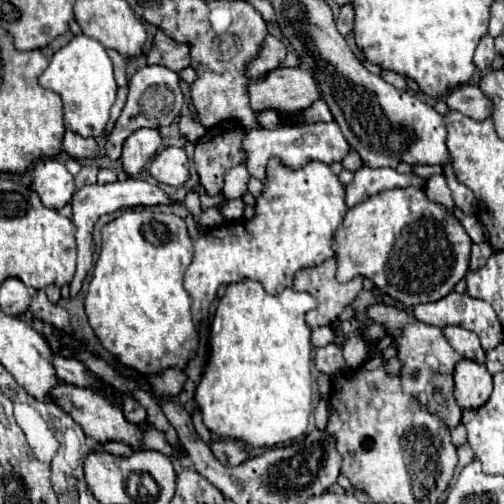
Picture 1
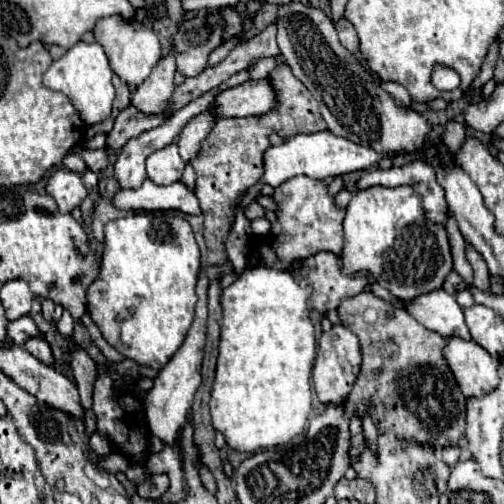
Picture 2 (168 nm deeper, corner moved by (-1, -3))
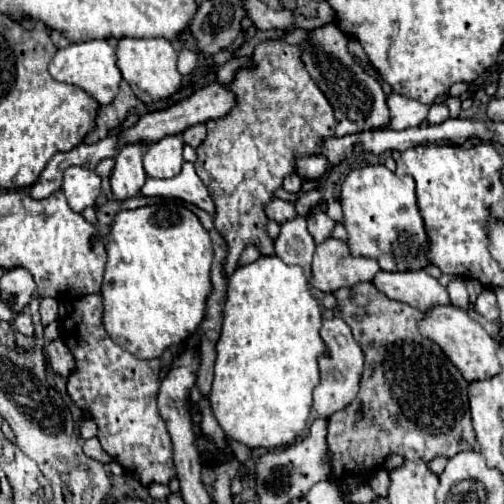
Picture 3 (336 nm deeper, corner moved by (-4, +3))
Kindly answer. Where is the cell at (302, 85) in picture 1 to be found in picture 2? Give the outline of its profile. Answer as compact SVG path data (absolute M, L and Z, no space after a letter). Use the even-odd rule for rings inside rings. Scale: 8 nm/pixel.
M248 79L242 85L220 91L210 105L210 111L214 113L214 117L250 117L268 113L274 103L276 93L270 87L268 79Z

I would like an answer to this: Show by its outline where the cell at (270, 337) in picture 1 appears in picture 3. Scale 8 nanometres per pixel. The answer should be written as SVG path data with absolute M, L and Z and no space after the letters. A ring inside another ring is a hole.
M269 255L269 257L259 257L255 263L249 263L245 267L239 267L227 285L227 301L223 307L223 329L221 329L221 337L217 341L217 361L215 361L215 379L213 379L213 391L209 395L211 401L211 409L215 419L219 421L221 429L225 431L227 437L247 445L247 447L281 447L281 445L291 445L295 439L302 436L303 432L309 424L309 415L312 408L312 394L315 385L319 383L319 367L317 367L317 355L325 349L325 343L319 337L319 329L321 329L321 311L317 301L313 299L311 291L309 291L309 281L303 275L303 269L297 265L285 265L277 255Z

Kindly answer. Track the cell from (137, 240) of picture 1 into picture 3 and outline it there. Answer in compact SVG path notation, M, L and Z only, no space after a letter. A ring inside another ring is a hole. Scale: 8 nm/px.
M163 201L133 211L119 211L107 237L107 255L109 259L101 283L105 309L103 325L117 345L133 353L137 359L155 359L161 357L171 345L183 343L197 331L205 315L207 293L211 291L209 269L213 245L199 219L181 201Z

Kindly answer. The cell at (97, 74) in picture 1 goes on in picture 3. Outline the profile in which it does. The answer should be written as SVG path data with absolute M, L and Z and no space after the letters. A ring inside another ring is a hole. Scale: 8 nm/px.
M93 39L93 41L83 41L83 43L71 43L65 49L59 49L57 55L49 63L49 73L55 81L65 81L71 85L79 85L81 89L89 91L89 95L99 101L99 105L109 105L121 83L121 73L115 65L115 49L105 41L105 39Z

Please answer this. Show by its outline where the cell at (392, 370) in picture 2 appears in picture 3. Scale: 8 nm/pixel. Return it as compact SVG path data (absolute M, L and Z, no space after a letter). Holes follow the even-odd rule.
M357 283L349 289L339 289L333 295L337 297L333 313L343 317L343 321L351 327L357 343L365 353L365 371L361 377L361 389L353 403L329 417L327 441L333 453L331 481L337 483L341 491L351 491L359 487L387 455L395 453L409 461L431 461L439 455L453 457L461 451L473 449L475 431L471 427L469 415L469 383L445 357L441 347L419 333L419 321L425 315L419 309L385 297L385 293L381 293L373 283Z

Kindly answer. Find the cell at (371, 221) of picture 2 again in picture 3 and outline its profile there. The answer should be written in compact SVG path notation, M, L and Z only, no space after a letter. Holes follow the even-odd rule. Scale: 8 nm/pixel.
M385 165L351 171L341 187L341 207L353 257L373 257L383 271L423 271L429 265L429 235L419 213L413 177L397 177Z

